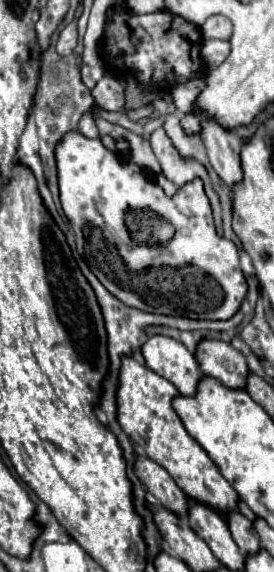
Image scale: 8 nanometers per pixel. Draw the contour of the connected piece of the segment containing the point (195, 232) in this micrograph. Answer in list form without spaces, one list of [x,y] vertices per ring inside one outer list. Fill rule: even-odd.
[[[74,130],[62,136],[54,156],[60,202],[76,236],[76,250],[112,296],[118,296],[126,306],[154,314],[202,320],[228,320],[234,316],[248,286],[240,270],[236,244],[214,230],[210,200],[200,178],[184,184],[168,198],[140,166],[122,162],[100,138],[92,140]],[[152,212],[174,226],[174,236],[168,242],[144,242],[144,232],[140,232],[146,224],[144,214]],[[118,214],[120,220],[140,214],[142,218],[136,220],[140,228],[132,232],[126,220],[118,226]]]

